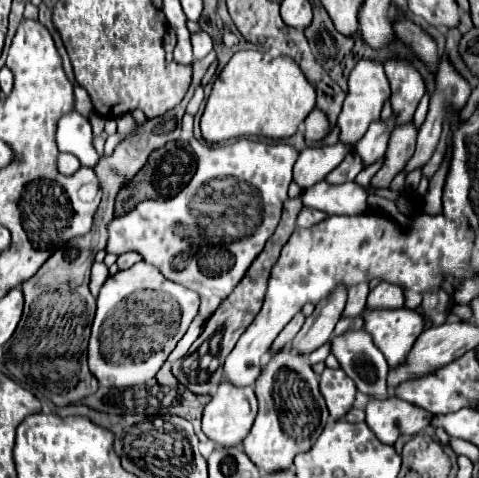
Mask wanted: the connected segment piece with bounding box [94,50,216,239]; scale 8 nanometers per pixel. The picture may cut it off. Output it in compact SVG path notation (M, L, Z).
M212 50L206 59L202 59L202 61L194 61L194 81L192 81L192 87L190 87L190 91L186 93L184 101L182 101L176 109L172 109L170 113L166 113L164 117L156 117L156 119L150 119L148 123L144 123L144 127L140 129L140 133L138 133L136 137L126 139L124 143L120 143L120 145L114 149L114 153L112 153L112 155L104 155L104 157L96 163L94 171L96 171L96 175L98 175L98 179L100 179L100 187L102 187L102 193L104 193L102 203L100 203L100 207L98 207L96 215L94 215L94 217L96 217L96 219L94 219L94 233L96 233L96 237L98 237L98 239L108 239L108 225L110 225L110 219L114 219L114 199L116 199L118 189L120 189L126 181L130 181L130 179L134 177L134 173L138 173L138 171L144 167L144 163L146 163L148 155L150 155L156 147L162 147L164 143L168 143L168 141L172 141L172 139L180 137L182 109L186 109L188 101L192 99L194 89L200 85L202 77L204 77L204 73L206 73L208 65L215 60L216 53Z

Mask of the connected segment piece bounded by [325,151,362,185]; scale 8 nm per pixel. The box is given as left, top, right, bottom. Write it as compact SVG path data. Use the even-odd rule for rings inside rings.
M350 151L346 159L330 175L327 175L325 180L332 185L348 183L354 181L360 171L362 171L362 159L358 157L356 151Z

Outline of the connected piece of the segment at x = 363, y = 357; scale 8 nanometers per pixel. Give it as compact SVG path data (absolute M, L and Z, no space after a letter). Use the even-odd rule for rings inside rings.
M364 329L346 331L330 339L330 351L344 373L356 383L358 391L374 399L386 399L388 363Z

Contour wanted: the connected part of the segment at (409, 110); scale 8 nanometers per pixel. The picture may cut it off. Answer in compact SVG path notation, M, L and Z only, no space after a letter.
M388 61L384 65L384 71L392 87L390 105L396 117L396 125L410 123L420 99L426 93L424 81L416 67L406 61Z

